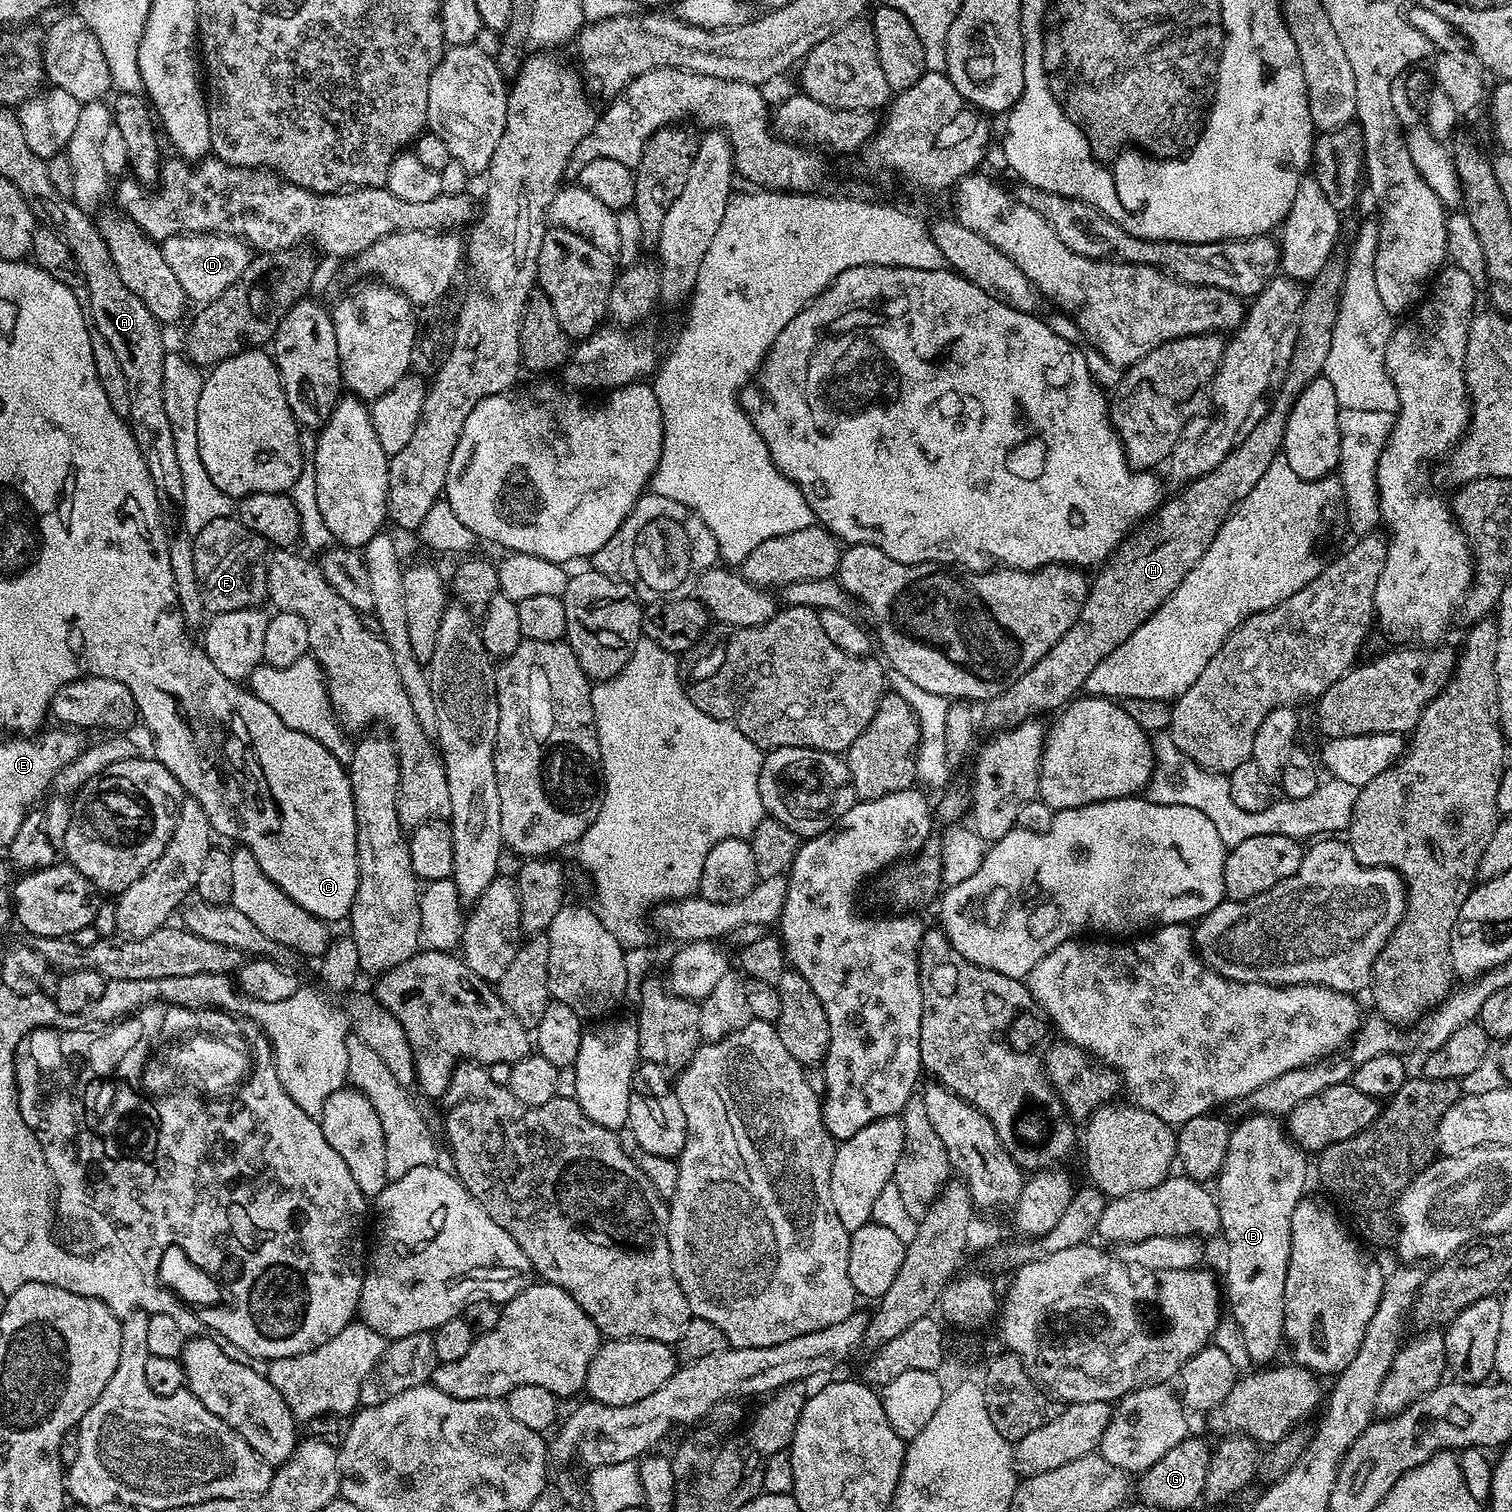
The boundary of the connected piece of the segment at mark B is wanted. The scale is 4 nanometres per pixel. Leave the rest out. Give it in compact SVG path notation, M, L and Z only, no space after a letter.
M1253 1114L1243 1117L1233 1127L1230 1146L1226 1146L1226 1162L1222 1162L1220 1175L1214 1181L1216 1205L1220 1211L1219 1231L1224 1232L1224 1244L1228 1247L1222 1286L1226 1291L1227 1303L1228 1300L1232 1303L1231 1319L1240 1330L1240 1341L1244 1343L1248 1359L1255 1363L1257 1360L1260 1366L1271 1365L1280 1347L1286 1344L1284 1295L1286 1270L1290 1266L1290 1218L1294 1214L1294 1206L1305 1199L1304 1183L1308 1176L1310 1180L1309 1157L1290 1139L1285 1125L1277 1117Z

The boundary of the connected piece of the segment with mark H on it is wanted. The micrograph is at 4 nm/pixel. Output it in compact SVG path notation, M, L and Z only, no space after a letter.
M1333 258L1318 270L1318 274L1307 285L1304 301L1298 317L1298 342L1294 342L1294 355L1290 357L1290 366L1275 389L1276 397L1268 408L1268 413L1243 433L1242 439L1232 453L1214 470L1204 476L1185 483L1177 496L1163 501L1155 513L1132 529L1124 541L1116 547L1116 551L1108 557L1100 572L1091 581L1088 596L1084 600L1082 610L1076 621L1018 678L1006 691L987 701L984 720L992 730L1012 728L1029 717L1036 718L1039 712L1059 710L1083 689L1086 678L1090 676L1094 666L1106 658L1174 590L1178 590L1178 582L1190 574L1194 562L1206 554L1210 542L1218 534L1218 530L1226 522L1229 512L1240 503L1254 486L1258 486L1258 478L1270 470L1272 461L1281 455L1286 430L1286 418L1302 390L1316 376L1323 376L1326 357L1330 354L1330 342L1334 339L1334 322L1338 322L1338 306L1342 286L1346 278L1348 265L1343 259Z

